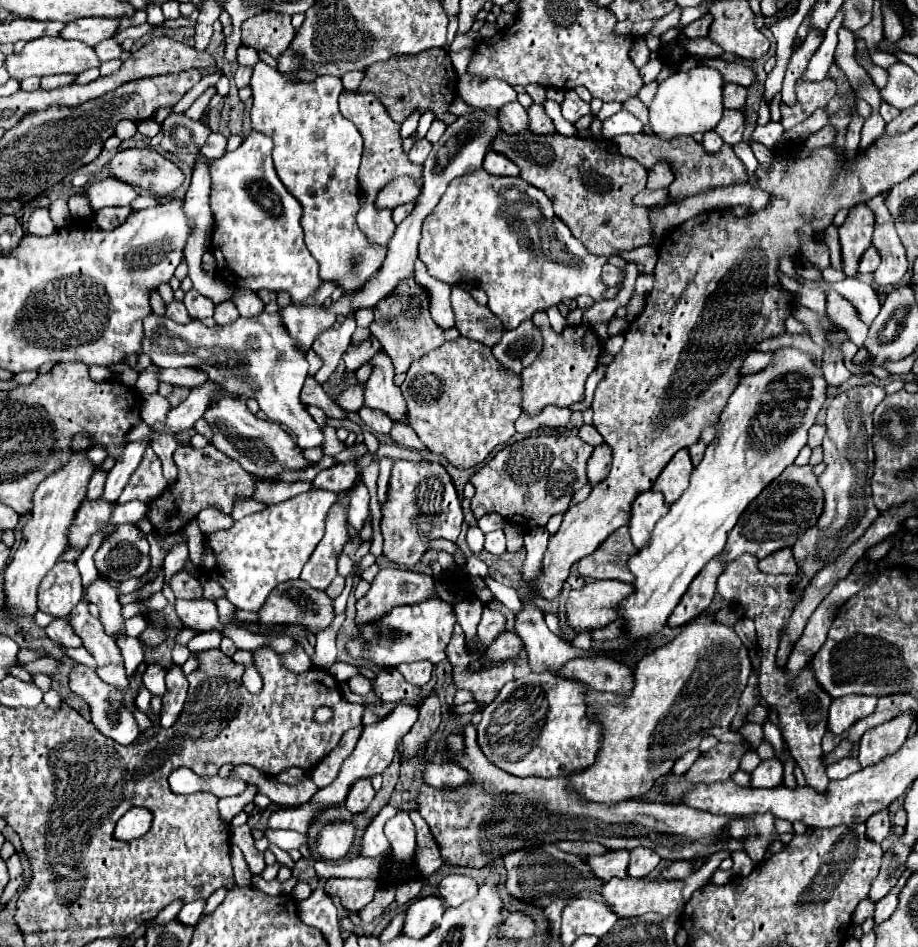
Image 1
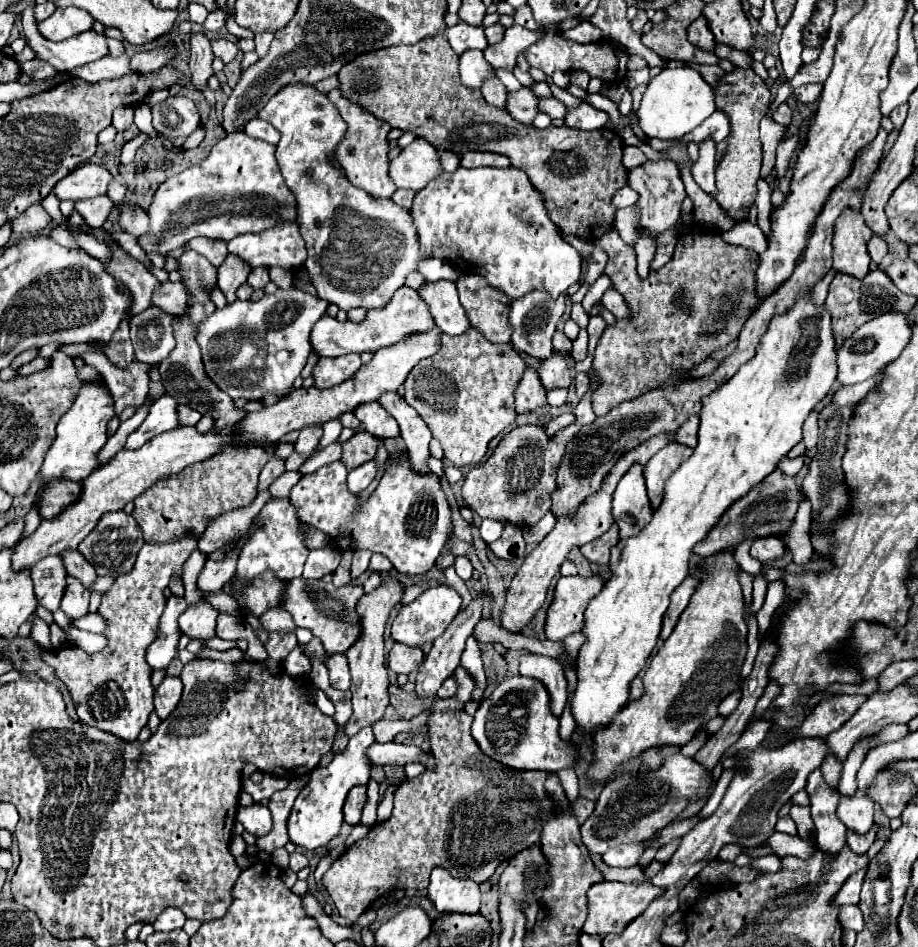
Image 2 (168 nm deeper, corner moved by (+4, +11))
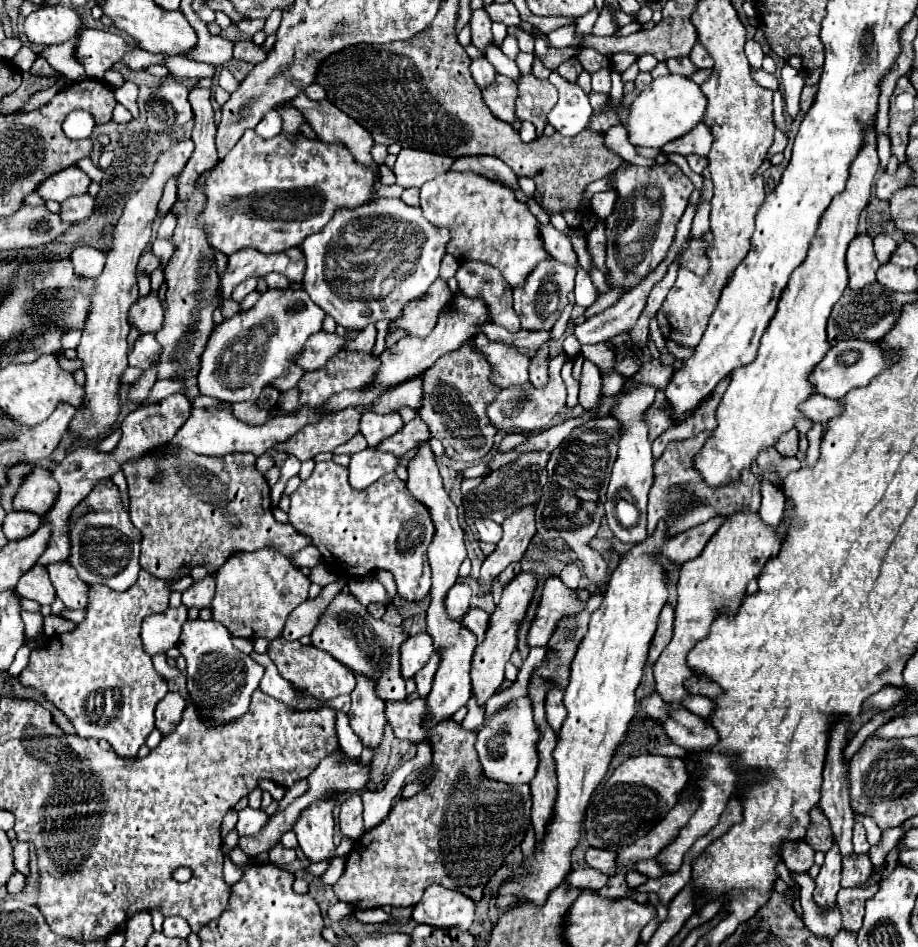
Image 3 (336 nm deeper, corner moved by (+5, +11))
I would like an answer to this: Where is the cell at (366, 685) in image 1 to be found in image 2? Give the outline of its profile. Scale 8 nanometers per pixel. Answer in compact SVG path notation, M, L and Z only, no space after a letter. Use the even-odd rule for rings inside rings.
M335 654L335 656L327 658L325 666L329 670L331 686L337 688L337 690L349 690L351 676L349 676L349 664L347 664L345 654Z

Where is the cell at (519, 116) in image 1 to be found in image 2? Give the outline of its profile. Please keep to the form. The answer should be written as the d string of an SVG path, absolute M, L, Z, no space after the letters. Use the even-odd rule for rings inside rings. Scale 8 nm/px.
M491 76L483 82L481 94L487 100L487 104L491 104L495 108L503 108L503 104L507 102L507 88L501 84L501 80L497 76Z

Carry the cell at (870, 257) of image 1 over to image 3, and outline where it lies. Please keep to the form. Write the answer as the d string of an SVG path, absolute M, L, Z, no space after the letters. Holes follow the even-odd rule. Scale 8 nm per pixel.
M880 234L880 236L874 238L874 254L876 254L876 258L878 258L880 264L886 264L890 260L890 256L892 256L894 250L896 250L896 242L890 236Z

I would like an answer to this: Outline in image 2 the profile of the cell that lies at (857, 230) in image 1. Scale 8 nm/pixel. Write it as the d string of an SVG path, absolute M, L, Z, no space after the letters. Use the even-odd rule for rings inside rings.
M843 212L843 220L835 224L835 244L833 244L833 270L853 278L865 278L869 272L869 252L867 242L873 232L867 228L859 212Z

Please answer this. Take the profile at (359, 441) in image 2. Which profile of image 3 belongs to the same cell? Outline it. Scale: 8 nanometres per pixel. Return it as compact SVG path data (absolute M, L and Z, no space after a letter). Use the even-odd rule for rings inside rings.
M416 418L416 420L408 422L408 424L404 424L404 428L400 432L396 432L390 438L386 438L374 450L378 450L378 452L392 452L394 456L404 456L408 450L416 448L418 442L428 440L428 438L430 438L430 432L428 432L426 424L420 418Z

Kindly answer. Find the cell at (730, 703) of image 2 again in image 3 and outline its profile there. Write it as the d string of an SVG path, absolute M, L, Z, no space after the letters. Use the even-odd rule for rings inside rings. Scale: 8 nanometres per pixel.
M688 696L686 700L682 700L682 706L702 718L710 718L714 712L714 700L706 696Z

